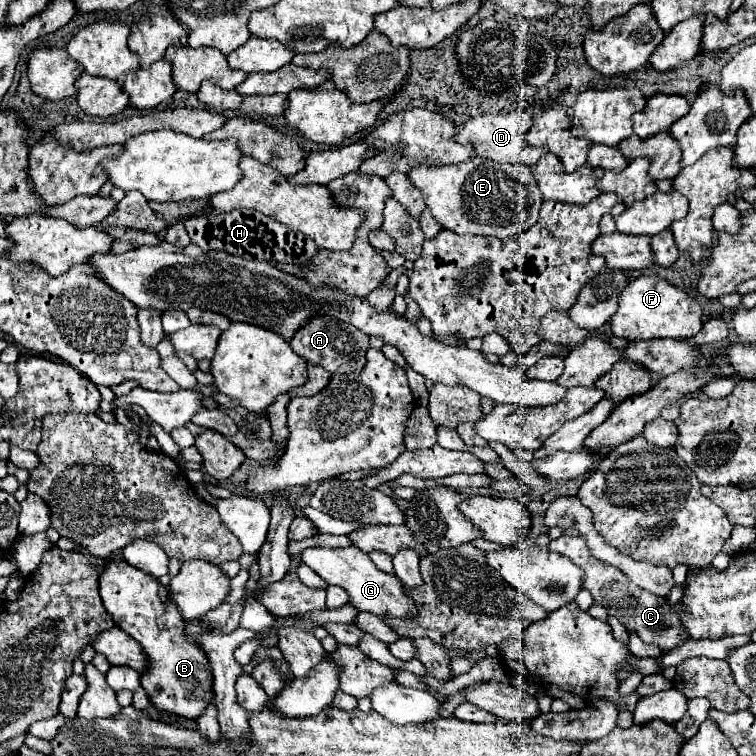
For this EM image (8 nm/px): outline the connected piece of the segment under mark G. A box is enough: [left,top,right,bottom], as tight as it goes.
[300,546,418,620]

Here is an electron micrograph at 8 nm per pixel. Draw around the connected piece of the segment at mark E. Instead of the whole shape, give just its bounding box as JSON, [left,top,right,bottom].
[408,158,542,238]

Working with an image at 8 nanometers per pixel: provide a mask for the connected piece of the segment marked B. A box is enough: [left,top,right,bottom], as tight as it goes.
[100,560,212,718]

